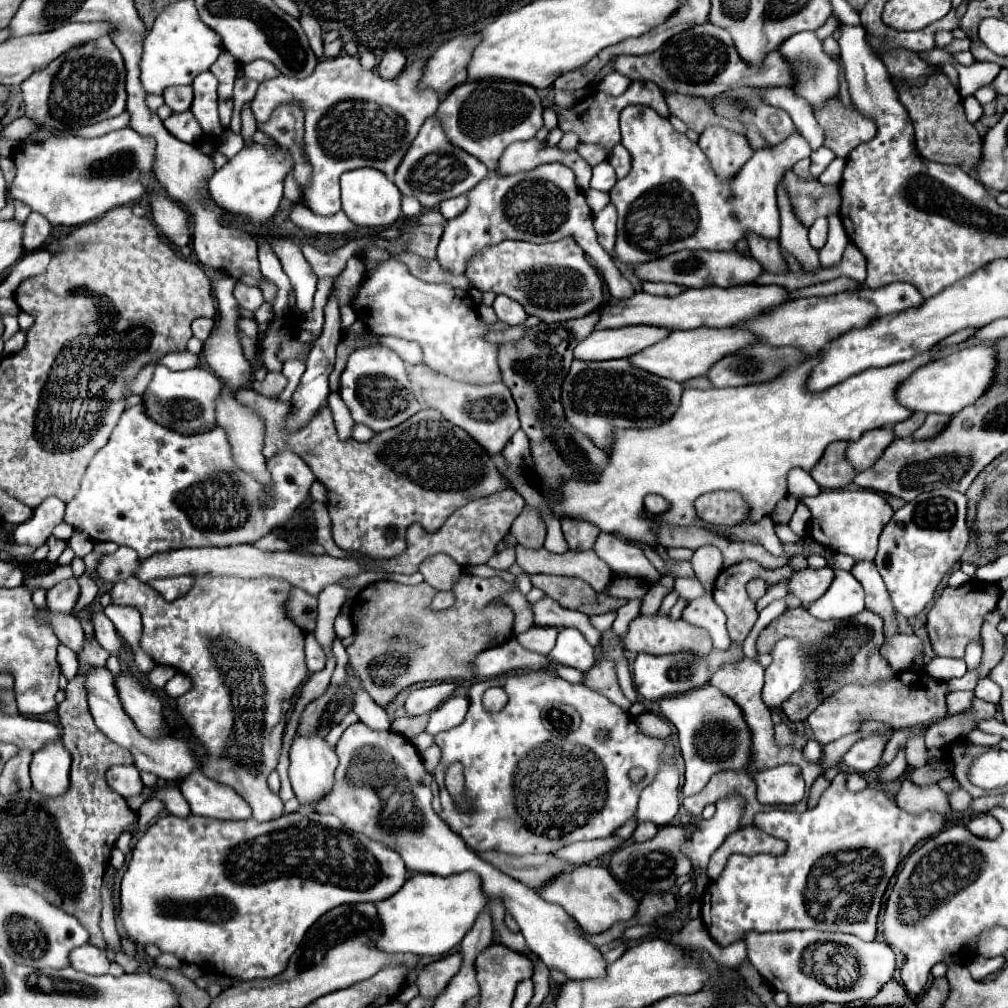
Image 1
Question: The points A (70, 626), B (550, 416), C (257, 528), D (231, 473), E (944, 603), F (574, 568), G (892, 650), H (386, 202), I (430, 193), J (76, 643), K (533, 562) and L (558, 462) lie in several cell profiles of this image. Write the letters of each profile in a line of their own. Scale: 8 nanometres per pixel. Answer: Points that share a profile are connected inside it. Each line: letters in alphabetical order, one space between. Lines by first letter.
A J
B L
C D
E
F K
G
H
I

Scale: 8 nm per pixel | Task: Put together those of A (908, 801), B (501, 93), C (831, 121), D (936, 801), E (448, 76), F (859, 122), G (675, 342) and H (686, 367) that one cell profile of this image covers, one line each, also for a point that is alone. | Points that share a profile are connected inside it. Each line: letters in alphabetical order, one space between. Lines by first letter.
A D
B
C F
E
G H

